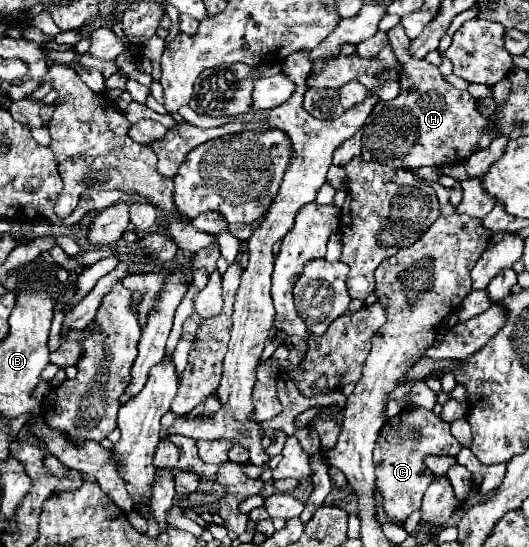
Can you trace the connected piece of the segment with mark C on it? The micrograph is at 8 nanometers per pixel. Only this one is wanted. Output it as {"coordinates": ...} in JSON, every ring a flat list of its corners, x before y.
{"coordinates":[[408,405,402,415,396,415,384,423,374,449,376,491,382,495,382,509,386,517,396,525,402,525,410,513,420,509,422,497,434,481,432,471,426,467,426,457,458,455,462,449,458,439,450,433,450,423,442,421,430,409]]}

